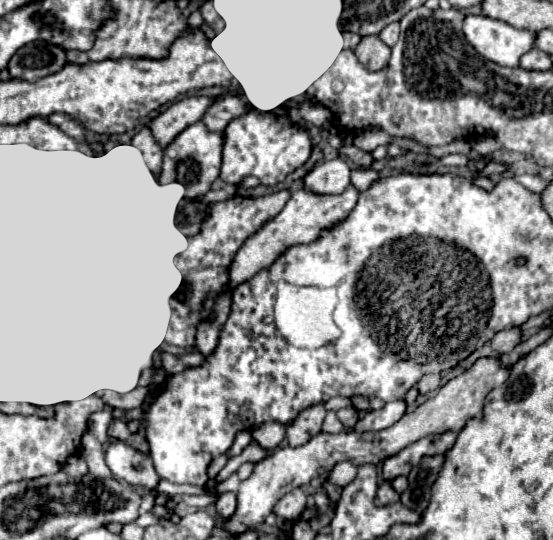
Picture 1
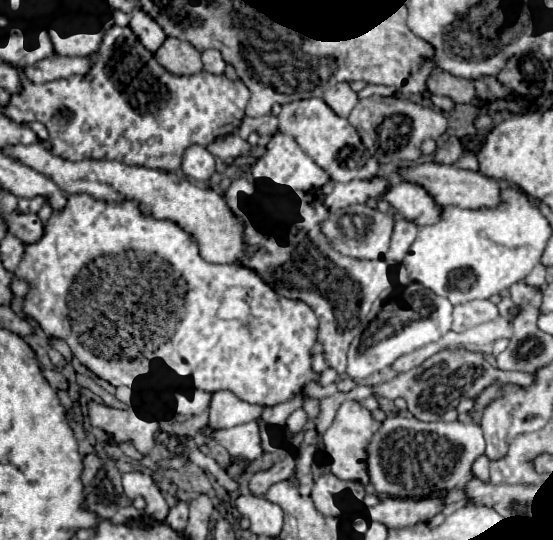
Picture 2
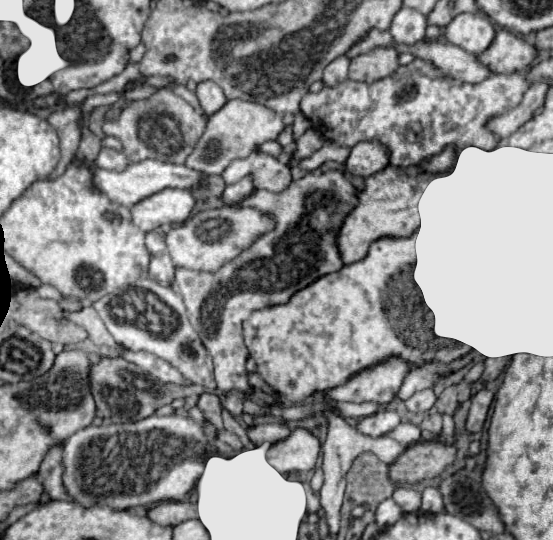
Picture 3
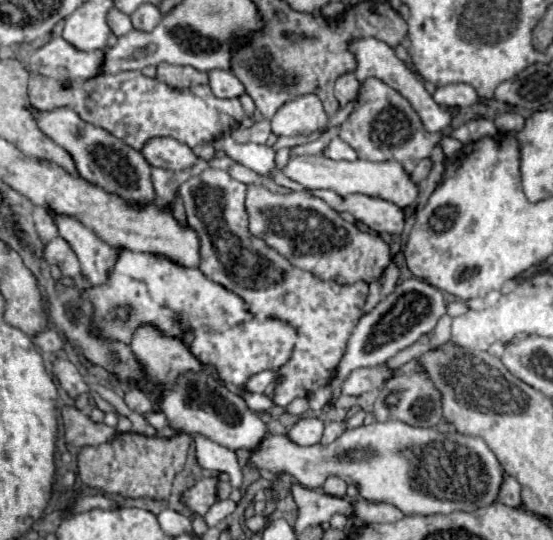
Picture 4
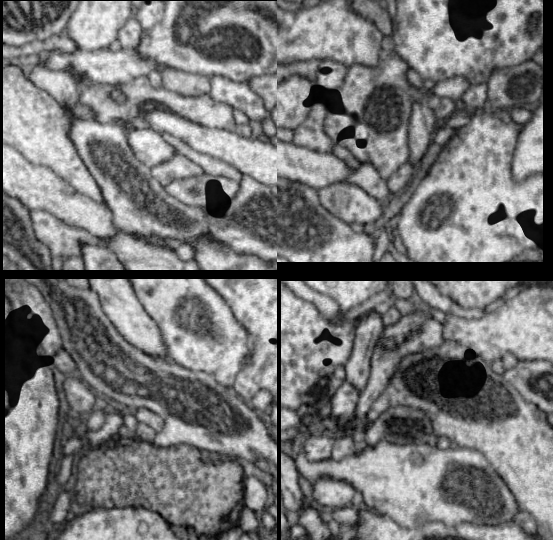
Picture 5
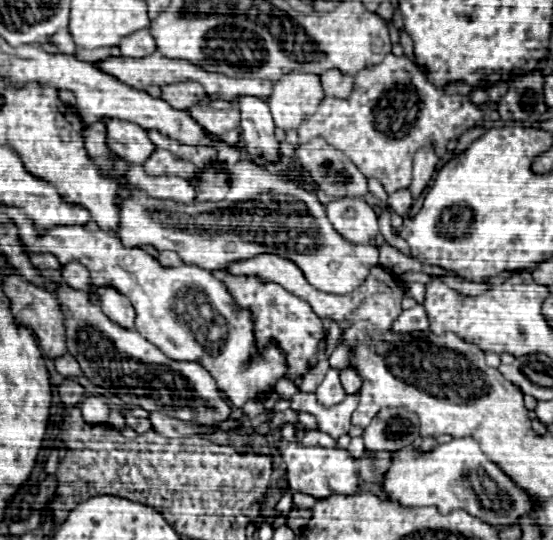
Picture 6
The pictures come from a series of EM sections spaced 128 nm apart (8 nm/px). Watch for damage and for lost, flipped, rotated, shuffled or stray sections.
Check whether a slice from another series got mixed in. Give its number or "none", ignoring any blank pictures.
none

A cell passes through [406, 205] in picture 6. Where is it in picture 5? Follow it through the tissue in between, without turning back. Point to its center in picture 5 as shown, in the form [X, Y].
[399, 181]

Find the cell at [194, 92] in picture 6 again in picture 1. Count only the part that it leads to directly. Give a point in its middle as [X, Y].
[372, 53]

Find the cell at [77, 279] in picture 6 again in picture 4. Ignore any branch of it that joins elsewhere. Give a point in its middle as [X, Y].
[58, 252]

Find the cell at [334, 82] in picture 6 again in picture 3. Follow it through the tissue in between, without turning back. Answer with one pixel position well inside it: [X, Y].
[210, 97]

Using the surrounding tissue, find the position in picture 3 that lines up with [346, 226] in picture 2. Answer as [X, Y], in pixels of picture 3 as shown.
[206, 226]

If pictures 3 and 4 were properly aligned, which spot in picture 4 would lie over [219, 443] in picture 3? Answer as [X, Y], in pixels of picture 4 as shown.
[333, 443]

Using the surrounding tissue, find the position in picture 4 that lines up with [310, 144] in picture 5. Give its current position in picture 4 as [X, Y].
[320, 153]

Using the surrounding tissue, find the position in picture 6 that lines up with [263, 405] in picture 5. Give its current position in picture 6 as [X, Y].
[258, 397]

